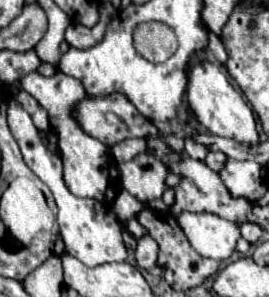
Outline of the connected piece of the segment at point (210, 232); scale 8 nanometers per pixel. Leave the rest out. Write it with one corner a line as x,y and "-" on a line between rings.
181,212
177,216
177,222
187,234
187,240
195,248
195,252
205,258
227,260
241,236
237,224
207,212

